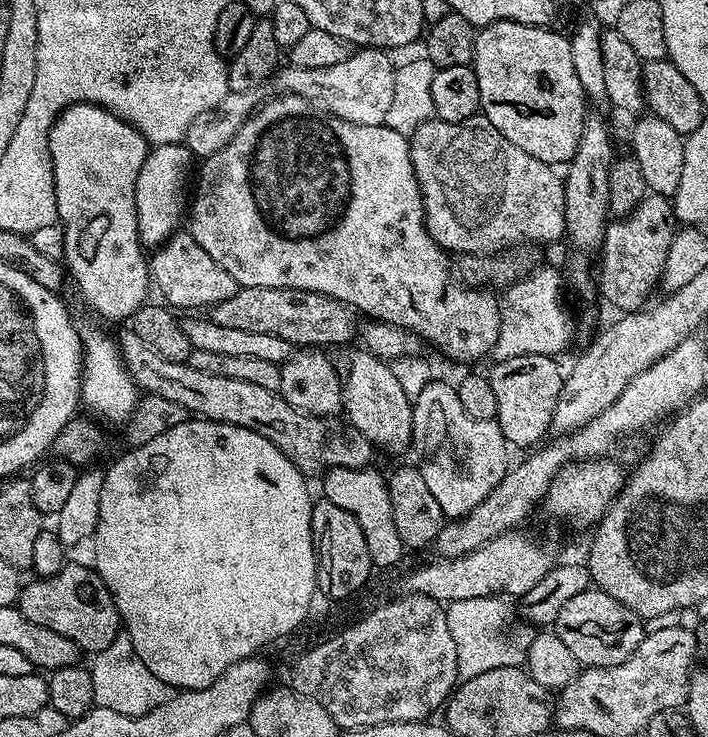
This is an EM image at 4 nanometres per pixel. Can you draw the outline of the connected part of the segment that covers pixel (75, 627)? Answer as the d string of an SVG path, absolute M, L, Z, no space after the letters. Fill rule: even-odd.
M68 562L58 574L32 578L21 587L18 607L30 622L38 622L38 626L70 638L88 654L106 650L122 632L118 606L102 578L89 565L87 568L84 564Z

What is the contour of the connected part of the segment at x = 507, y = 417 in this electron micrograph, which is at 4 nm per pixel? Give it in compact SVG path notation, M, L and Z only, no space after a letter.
M522 354L518 358L497 360L491 365L488 381L490 386L494 386L494 399L498 401L495 421L509 445L516 447L517 444L528 450L539 445L545 439L544 435L549 435L554 406L558 406L558 394L564 385L562 368L560 372L556 363L551 356Z

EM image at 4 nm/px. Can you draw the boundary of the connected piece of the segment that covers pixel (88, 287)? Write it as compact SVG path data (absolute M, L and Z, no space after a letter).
M69 104L52 123L48 149L54 170L54 198L58 223L64 230L64 258L67 275L76 283L84 304L104 320L131 321L149 299L150 260L140 243L136 213L138 170L146 162L150 145L133 124L115 116L99 104Z

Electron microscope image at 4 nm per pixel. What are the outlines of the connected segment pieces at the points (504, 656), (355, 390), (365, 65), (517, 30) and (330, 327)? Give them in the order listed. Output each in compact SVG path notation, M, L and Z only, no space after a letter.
M487 596L486 598L453 600L447 605L450 638L454 638L454 650L458 650L458 670L461 677L467 678L474 674L486 674L486 670L494 670L495 668L519 668L527 661L534 628L527 622L520 622L516 632L505 634L504 630L512 624L512 612L514 616L514 608L508 604L511 603L505 602L501 597Z
M359 351L349 358L348 373L345 371L342 376L343 415L347 423L354 425L377 449L385 448L388 452L400 452L404 447L407 449L412 442L412 400L402 390L398 379L394 378L391 363L381 360L373 352Z
M360 48L355 54L350 54L346 62L337 62L335 66L326 66L318 70L306 70L305 68L293 68L284 66L277 71L274 77L275 91L280 94L293 96L305 96L307 100L318 102L332 116L342 118L346 122L358 122L362 126L378 126L384 123L386 110L390 108L390 101L394 98L394 78L396 68L387 51L378 48Z
M513 20L485 24L477 31L471 66L478 78L480 112L494 122L494 130L498 130L498 134L503 134L508 141L514 142L514 146L526 150L526 154L538 158L538 162L564 166L574 158L578 138L582 138L586 95L578 72L574 70L571 42L565 33L550 28L535 28L533 24L519 24Z
M237 287L234 298L226 298L226 302L218 302L210 309L210 317L219 326L230 326L231 329L251 333L274 334L294 346L344 344L358 332L358 316L353 309L334 298L310 290Z

